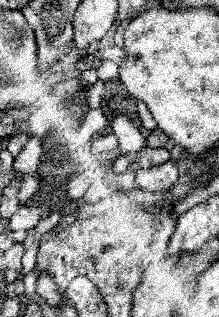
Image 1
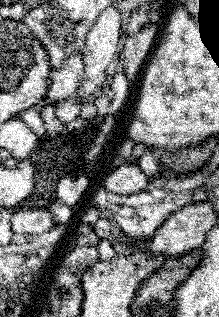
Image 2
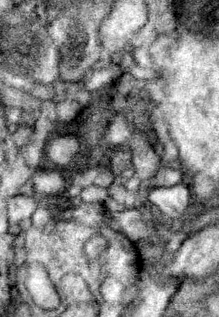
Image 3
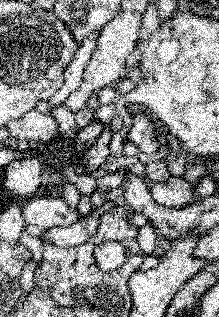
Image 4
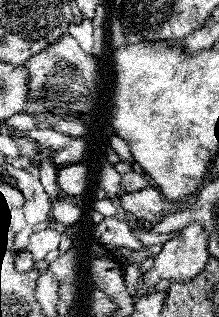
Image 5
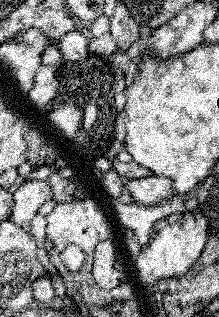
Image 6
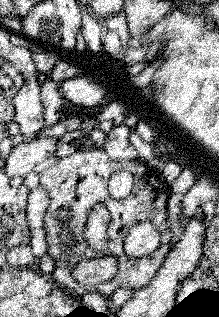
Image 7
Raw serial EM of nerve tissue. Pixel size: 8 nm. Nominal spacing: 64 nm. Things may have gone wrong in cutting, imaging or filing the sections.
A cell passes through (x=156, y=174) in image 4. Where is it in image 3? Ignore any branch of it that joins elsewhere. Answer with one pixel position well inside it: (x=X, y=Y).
(x=166, y=178)

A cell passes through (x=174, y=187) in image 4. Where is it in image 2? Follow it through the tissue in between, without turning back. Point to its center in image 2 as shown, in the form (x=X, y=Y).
(x=128, y=180)

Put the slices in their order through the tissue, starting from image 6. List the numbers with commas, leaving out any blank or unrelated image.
6, 7, 5, 3, 1, 2, 4

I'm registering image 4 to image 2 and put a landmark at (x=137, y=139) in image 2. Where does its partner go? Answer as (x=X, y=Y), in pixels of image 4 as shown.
(x=193, y=153)

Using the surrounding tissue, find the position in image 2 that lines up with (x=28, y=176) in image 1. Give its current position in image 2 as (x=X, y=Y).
(x=20, y=179)

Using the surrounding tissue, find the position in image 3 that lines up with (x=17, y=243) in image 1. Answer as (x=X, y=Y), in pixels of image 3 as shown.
(x=12, y=234)

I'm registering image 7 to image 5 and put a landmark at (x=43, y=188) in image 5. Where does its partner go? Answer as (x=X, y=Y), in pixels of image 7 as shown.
(x=43, y=101)

